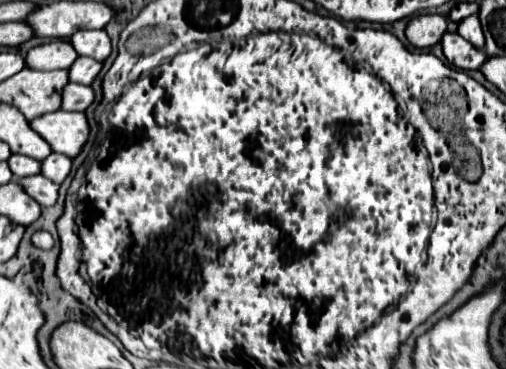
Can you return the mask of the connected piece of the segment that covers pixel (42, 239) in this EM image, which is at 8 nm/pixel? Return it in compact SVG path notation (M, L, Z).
M38 230L38 232L34 232L30 240L32 240L34 246L38 246L38 248L46 248L46 250L52 248L52 244L54 244L54 240L48 236L46 230Z

